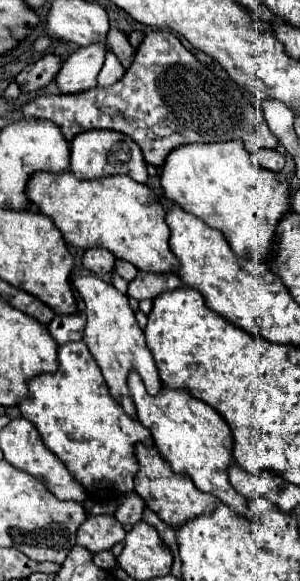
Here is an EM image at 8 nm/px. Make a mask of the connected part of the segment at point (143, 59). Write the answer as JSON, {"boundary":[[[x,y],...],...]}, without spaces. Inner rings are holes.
{"boundary":[[[152,31],[144,37],[142,45],[138,47],[134,55],[132,67],[124,73],[124,77],[110,85],[110,87],[96,87],[92,91],[76,93],[76,95],[42,95],[28,105],[24,105],[24,117],[44,119],[52,121],[60,127],[62,135],[72,141],[78,133],[90,131],[90,129],[114,129],[130,139],[134,139],[142,153],[146,163],[154,167],[162,167],[166,161],[166,155],[180,145],[188,143],[218,143],[228,139],[240,139],[246,145],[248,153],[254,153],[262,147],[276,149],[278,139],[268,129],[268,123],[264,119],[264,113],[260,113],[262,107],[258,103],[252,103],[246,99],[238,89],[224,83],[222,79],[214,77],[182,43],[174,33],[168,31]]]}

